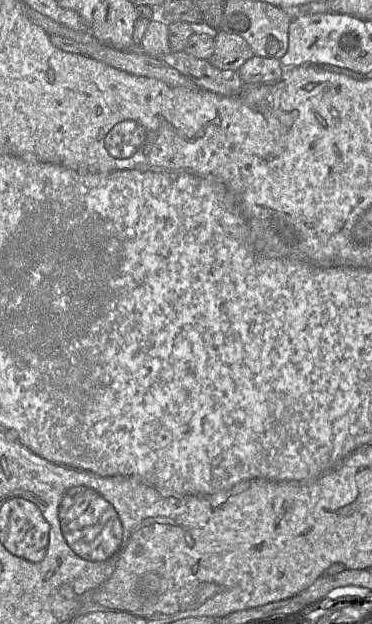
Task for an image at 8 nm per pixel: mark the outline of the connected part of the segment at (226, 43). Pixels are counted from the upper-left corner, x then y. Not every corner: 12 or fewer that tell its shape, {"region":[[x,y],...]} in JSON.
{"region":[[219,30],[209,61],[238,71],[254,56],[242,37]]}

